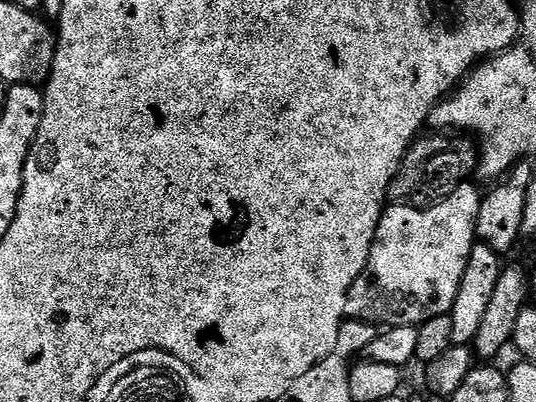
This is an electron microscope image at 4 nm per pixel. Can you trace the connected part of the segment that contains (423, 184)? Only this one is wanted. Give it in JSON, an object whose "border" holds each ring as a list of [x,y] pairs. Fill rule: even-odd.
{"border":[[[430,133],[416,138],[405,153],[387,191],[387,202],[393,207],[435,207],[476,174],[479,152],[474,138],[463,133]]]}

